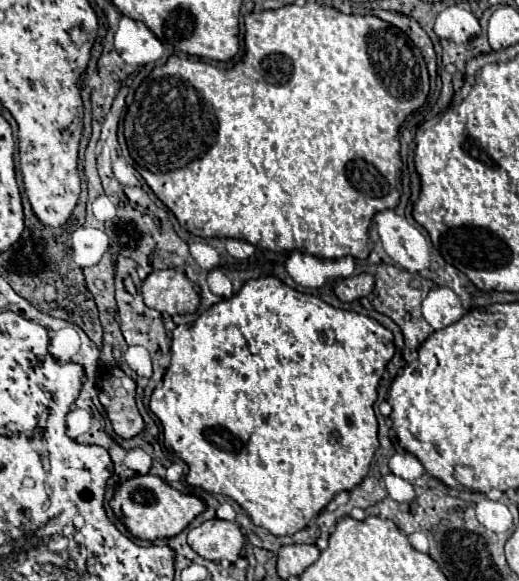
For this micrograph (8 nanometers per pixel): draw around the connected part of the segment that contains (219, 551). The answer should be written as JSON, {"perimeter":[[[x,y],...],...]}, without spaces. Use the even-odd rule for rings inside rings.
{"perimeter":[[[211,519],[199,527],[189,529],[187,543],[203,559],[209,559],[209,561],[225,559],[225,561],[235,563],[235,559],[243,551],[245,537],[237,523]]]}

